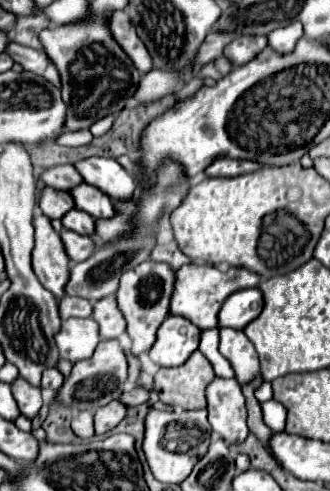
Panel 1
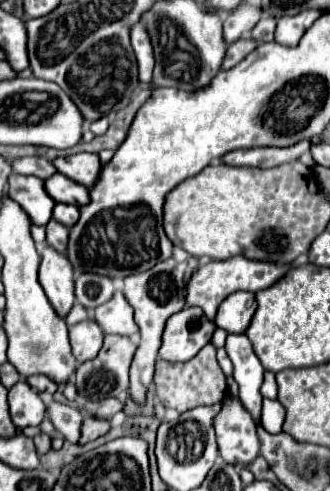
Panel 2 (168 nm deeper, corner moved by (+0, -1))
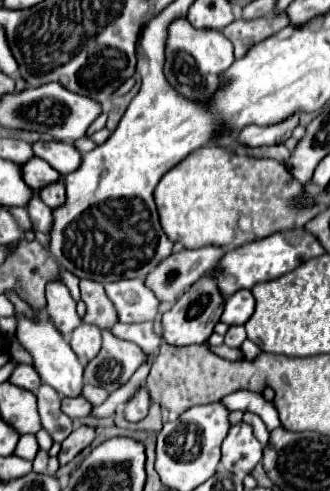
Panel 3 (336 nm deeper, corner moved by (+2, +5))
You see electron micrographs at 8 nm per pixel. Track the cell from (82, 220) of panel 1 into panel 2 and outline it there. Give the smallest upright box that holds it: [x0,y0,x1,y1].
[52,204,78,226]

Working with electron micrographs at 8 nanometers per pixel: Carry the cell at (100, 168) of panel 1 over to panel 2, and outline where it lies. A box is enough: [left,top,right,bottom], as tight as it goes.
[52,154,102,188]

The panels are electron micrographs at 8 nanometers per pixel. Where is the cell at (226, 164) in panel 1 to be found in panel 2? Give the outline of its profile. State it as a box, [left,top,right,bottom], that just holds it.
[222,140,310,168]

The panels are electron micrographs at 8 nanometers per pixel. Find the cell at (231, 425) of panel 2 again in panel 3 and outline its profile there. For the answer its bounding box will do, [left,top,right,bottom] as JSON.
[222,422,262,472]

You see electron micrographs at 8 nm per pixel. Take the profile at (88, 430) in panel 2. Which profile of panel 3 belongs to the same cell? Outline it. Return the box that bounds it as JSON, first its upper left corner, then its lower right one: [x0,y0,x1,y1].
[58,426,96,466]

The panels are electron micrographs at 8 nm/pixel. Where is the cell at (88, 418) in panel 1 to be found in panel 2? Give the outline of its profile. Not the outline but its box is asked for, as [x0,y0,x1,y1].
[46,400,84,444]

